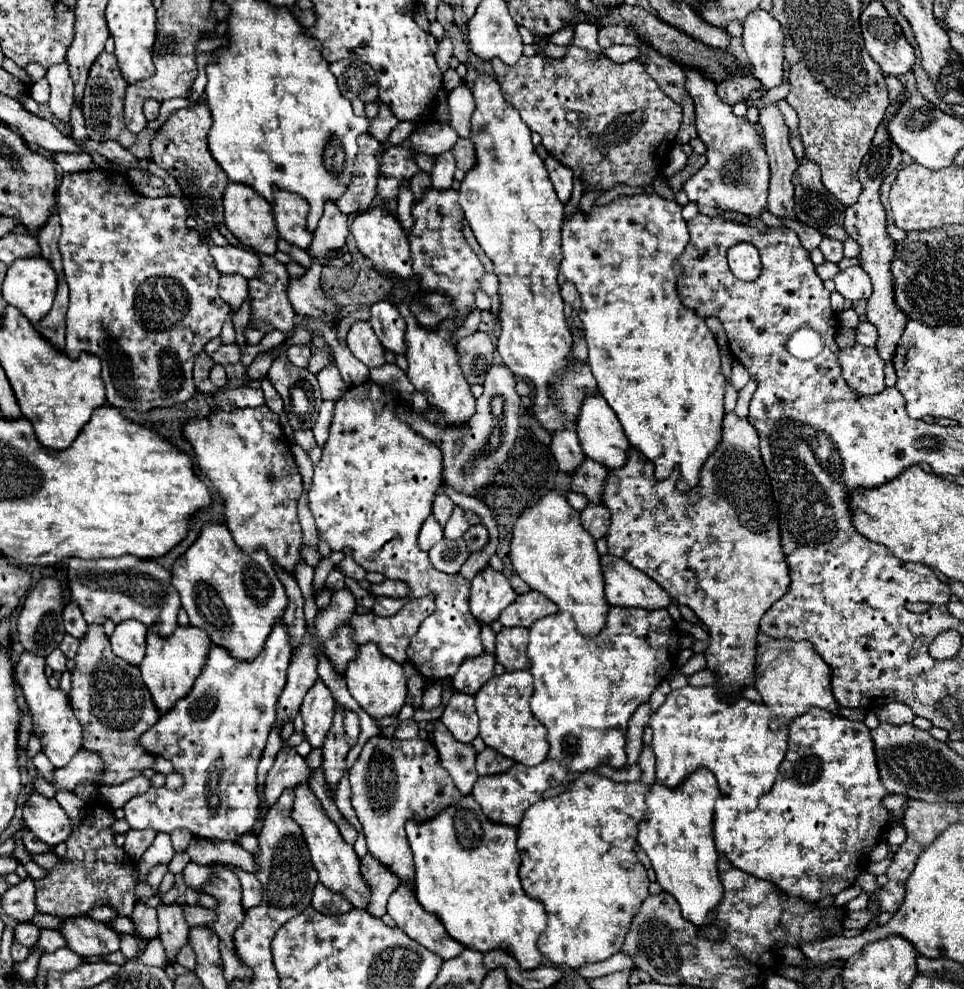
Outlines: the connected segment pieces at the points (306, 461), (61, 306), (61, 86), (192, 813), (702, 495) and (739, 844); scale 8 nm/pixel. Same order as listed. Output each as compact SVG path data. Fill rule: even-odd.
M292 444L292 454L296 458L296 464L300 468L300 474L302 474L302 480L304 480L304 488L308 490L310 488L310 482L312 482L312 472L314 472L314 466L312 466L312 460L308 456L308 452L300 446L300 444Z
M66 276L58 278L58 290L52 304L52 310L36 324L36 330L48 338L56 348L64 348L64 328L66 328L66 310L68 310L68 286Z
M60 62L48 68L46 80L50 82L52 96L50 96L50 110L54 112L56 118L68 122L70 120L70 108L74 102L74 84L70 76L68 62Z
M278 618L272 626L272 632L262 648L262 652L252 660L238 660L226 648L212 644L206 656L206 664L202 674L196 678L188 696L178 700L174 708L164 712L160 720L148 728L140 736L140 746L146 752L156 752L156 756L170 758L174 771L182 774L184 788L182 790L159 790L151 787L146 794L130 798L122 810L124 820L136 828L154 828L156 832L172 832L176 828L188 828L194 836L212 838L212 840L236 840L236 836L244 832L252 832L258 818L258 782L256 768L260 754L264 750L266 738L274 724L276 700L286 684L286 670L292 656L292 644L288 636L288 626L282 618Z
M726 412L722 422L722 440L704 462L698 484L688 492L678 490L676 484L678 478L674 476L662 482L656 480L654 464L636 448L626 452L626 464L622 468L608 470L602 492L602 502L612 514L612 524L606 534L608 554L624 558L660 584L674 602L686 604L696 612L696 616L708 626L710 634L706 666L718 674L718 688L724 694L736 696L742 686L754 682L754 656L758 646L756 634L760 618L780 596L786 594L786 588L790 586L790 576L780 546L778 508L758 450L758 432L750 420L740 418L736 412ZM662 566L668 566L668 574L660 574Z
M812 706L790 722L788 752L780 764L778 778L752 814L742 816L734 810L732 796L718 796L714 804L714 842L718 852L726 854L740 870L774 882L786 894L816 902L850 888L868 868L872 848L882 842L892 822L892 812L882 804L886 794L890 792L884 788L878 774L870 728L864 726L864 722L848 720Z

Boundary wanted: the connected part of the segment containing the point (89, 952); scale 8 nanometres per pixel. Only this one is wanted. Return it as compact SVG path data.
M88 914L64 918L58 932L78 956L106 956L120 948L120 936L108 924L92 920Z

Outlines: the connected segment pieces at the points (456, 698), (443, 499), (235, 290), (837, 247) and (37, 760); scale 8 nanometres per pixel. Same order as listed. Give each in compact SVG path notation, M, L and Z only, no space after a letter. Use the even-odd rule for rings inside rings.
M454 690L450 702L442 712L444 726L460 742L472 742L478 734L478 714L474 708L474 696Z
M438 492L436 498L434 498L434 506L432 506L434 518L436 518L442 526L446 526L448 518L452 516L452 510L454 510L454 502L452 502L444 492Z
M222 274L220 296L230 304L230 308L238 310L242 306L242 300L246 300L248 296L248 280L238 274Z
M824 236L824 240L820 242L818 248L822 250L822 254L824 254L824 258L828 262L840 262L844 258L844 254L842 254L842 242L838 242L838 240L830 238L830 236Z
M38 752L38 754L34 756L34 766L36 766L36 770L50 782L50 768L54 768L54 766L50 764L50 760L48 760L48 756L46 756L44 752Z

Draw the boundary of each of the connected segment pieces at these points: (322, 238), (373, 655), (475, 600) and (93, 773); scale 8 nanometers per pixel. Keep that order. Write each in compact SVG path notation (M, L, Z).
M328 200L324 204L324 214L318 222L318 228L314 232L314 240L308 252L324 264L328 250L342 248L346 242L346 236L348 236L348 216L338 210L336 202Z
M374 642L358 646L358 654L354 660L350 660L344 680L346 680L346 686L352 694L352 698L376 720L390 716L390 714L398 714L400 708L404 706L404 698L406 698L404 670L392 658L384 656L380 652L378 644L374 644Z
M490 566L482 568L472 580L470 592L470 612L476 620L490 624L500 616L500 612L516 600L508 578L502 572L492 570Z
M80 748L70 764L64 768L54 768L54 790L68 790L74 792L80 784L88 782L94 788L100 788L102 784L102 774L104 774L104 760L98 752L90 752L86 748Z

